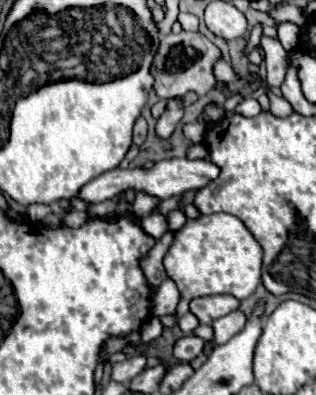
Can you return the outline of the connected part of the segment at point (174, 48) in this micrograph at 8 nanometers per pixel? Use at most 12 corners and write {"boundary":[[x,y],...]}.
{"boundary":[[170,32],[150,66],[156,96],[204,96],[218,48]]}

